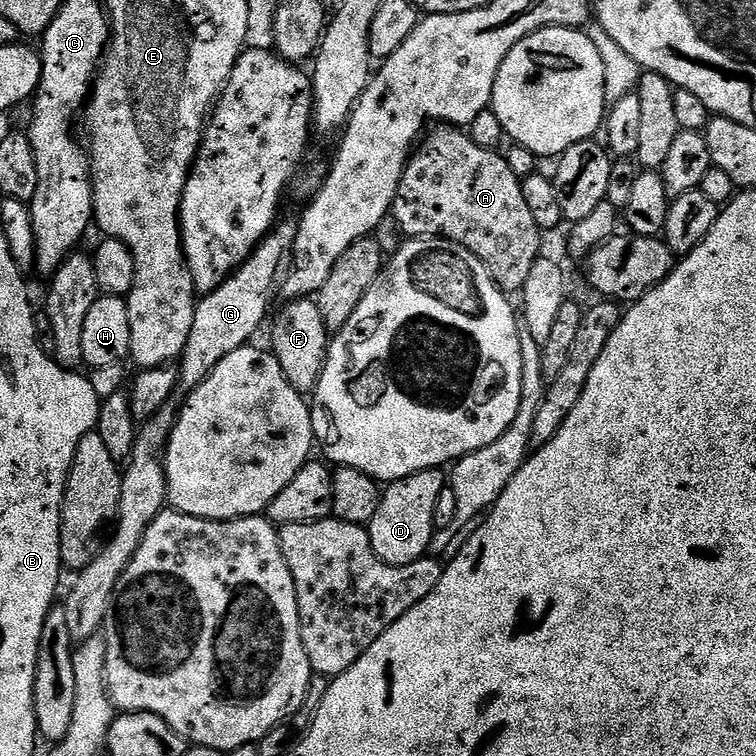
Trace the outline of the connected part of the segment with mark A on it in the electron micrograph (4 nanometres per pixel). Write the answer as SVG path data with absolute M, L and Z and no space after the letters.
M436 126L433 128L436 129L434 129L432 133L429 131L427 135L419 141L418 147L413 151L407 166L404 167L402 182L398 182L398 194L394 198L392 211L390 213L391 219L393 221L396 219L397 226L395 225L395 227L399 229L401 233L404 231L405 233L403 235L405 237L413 240L449 240L450 242L454 242L457 249L469 252L478 257L486 266L490 278L499 286L501 292L505 294L513 294L512 292L516 292L516 294L523 293L524 287L526 286L526 277L530 274L530 266L534 266L534 262L541 259L542 256L542 252L540 252L542 233L540 227L534 222L534 217L530 215L530 210L526 206L526 198L522 198L521 177L516 176L514 170L510 170L507 155L490 148L478 146L468 137L467 131L461 130L456 126Z

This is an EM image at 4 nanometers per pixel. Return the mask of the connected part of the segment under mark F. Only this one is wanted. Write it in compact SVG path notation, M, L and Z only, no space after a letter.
M315 299L290 300L283 306L285 308L280 313L275 313L276 325L272 328L270 351L278 358L278 366L282 366L286 382L290 382L290 386L294 386L296 392L311 394L316 391L328 357L330 333L326 324L322 322L322 314Z

